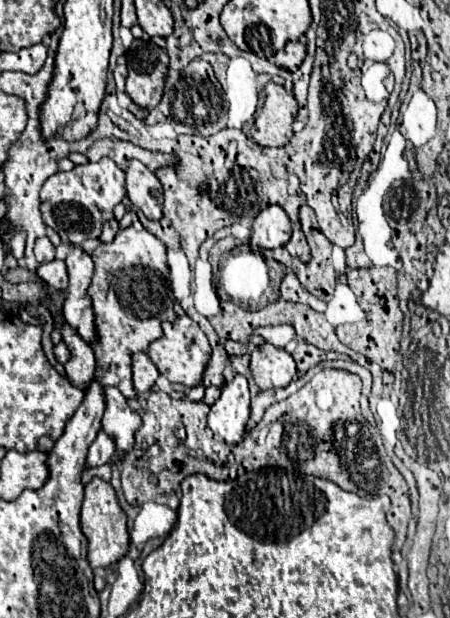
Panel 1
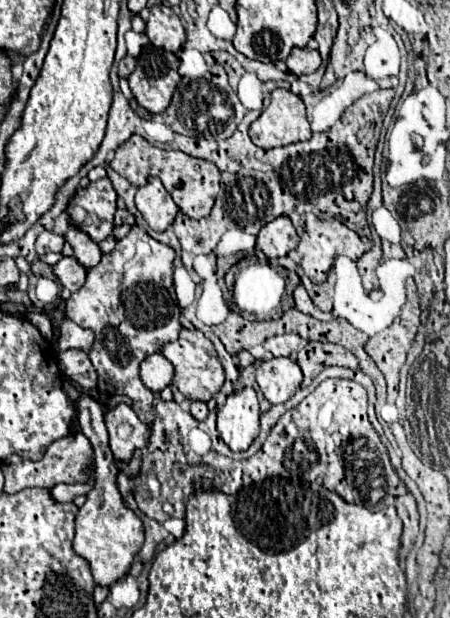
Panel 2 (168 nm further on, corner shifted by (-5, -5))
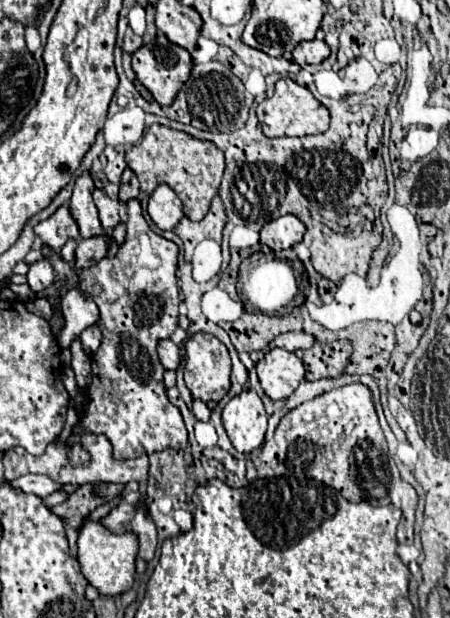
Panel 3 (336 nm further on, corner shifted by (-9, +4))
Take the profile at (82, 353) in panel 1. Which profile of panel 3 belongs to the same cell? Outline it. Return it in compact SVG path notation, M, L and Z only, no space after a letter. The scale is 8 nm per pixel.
M72 289L62 297L62 315L66 323L58 335L58 343L62 349L68 349L72 341L78 339L86 327L96 325L98 307L92 299L84 297L78 289Z

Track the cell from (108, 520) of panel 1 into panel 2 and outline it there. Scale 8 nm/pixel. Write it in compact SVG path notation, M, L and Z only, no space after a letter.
M82 392L78 402L78 424L80 430L90 438L94 446L94 464L96 464L96 482L92 490L86 494L86 504L80 508L76 516L76 538L74 552L82 556L90 564L90 572L98 586L110 586L112 582L124 578L132 566L134 556L144 544L144 530L140 518L126 508L122 496L116 486L116 466L114 456L109 446L108 430L104 424L102 408L90 394Z

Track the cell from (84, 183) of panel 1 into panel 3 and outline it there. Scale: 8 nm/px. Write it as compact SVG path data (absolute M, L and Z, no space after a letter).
M94 189L92 197L94 197L94 203L98 207L102 227L106 233L110 233L110 229L114 229L120 223L120 201L110 199L104 189Z

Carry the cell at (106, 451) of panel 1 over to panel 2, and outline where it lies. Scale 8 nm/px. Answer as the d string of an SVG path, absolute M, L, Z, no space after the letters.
M94 478L90 482L86 482L86 484L56 484L48 492L56 502L72 502L76 496L88 494L92 484L94 484Z

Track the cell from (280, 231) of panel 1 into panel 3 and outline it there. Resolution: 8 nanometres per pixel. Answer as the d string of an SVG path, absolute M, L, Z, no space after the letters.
M284 215L284 217L278 217L278 219L274 219L274 221L270 221L268 225L262 227L260 241L264 245L268 245L272 251L288 249L288 247L302 241L304 229L306 227L298 217Z

